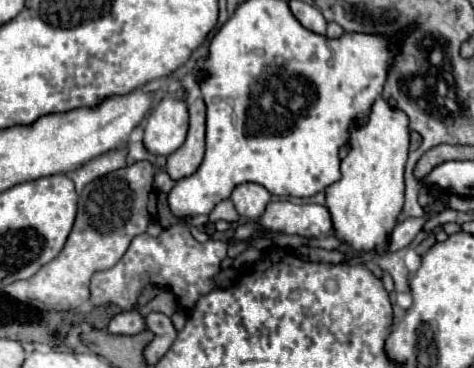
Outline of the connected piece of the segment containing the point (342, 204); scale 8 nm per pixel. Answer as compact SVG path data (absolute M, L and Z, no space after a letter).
M382 97L376 99L364 127L352 129L350 153L342 159L342 177L326 189L326 207L336 237L352 251L386 253L390 233L404 205L404 165L408 159L408 119Z

